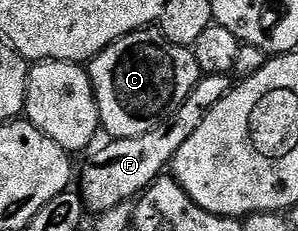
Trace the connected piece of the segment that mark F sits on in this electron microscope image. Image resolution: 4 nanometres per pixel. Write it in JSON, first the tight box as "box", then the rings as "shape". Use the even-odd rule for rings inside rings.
{"box":[80,75,232,214],"shape":[[[203,75],[196,82],[192,94],[179,108],[165,117],[164,122],[159,122],[149,128],[144,134],[124,138],[123,140],[111,139],[90,161],[82,172],[82,188],[80,195],[87,213],[101,214],[112,210],[116,206],[133,201],[150,187],[152,181],[167,171],[168,165],[173,161],[175,154],[196,134],[196,130],[204,122],[204,118],[214,107],[229,96],[232,87],[230,76]]]}

